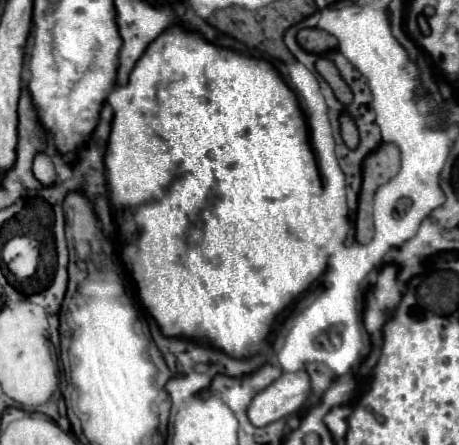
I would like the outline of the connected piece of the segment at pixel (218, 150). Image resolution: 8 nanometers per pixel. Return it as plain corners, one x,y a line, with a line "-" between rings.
170,27
166,29
156,41
152,41
148,45
148,51
144,51
144,55
138,59
136,67
132,69
130,73
130,79
128,79
128,85
124,87
116,87
110,91
108,99
106,99
112,109
114,109
114,119
112,119
112,133
110,133
110,139
108,139
108,145
106,149
106,172
108,187
110,187
110,201
112,201
112,207
114,207
114,213
118,213
118,223
122,227
122,237
124,237
124,253
128,255
130,259
130,265
132,265
132,277
134,281
138,283
138,291
140,291
140,299
144,303
144,307
150,311
150,315
158,321
160,329
164,335
168,337
188,337
188,339
196,339
204,345
210,345
210,347
216,347
232,357
246,357
246,355
254,355
260,351
260,345
266,341
270,329
272,329
272,323
276,321
276,313
282,313
290,303
294,303
294,299
304,293
326,269
326,263
328,263
328,253
322,245
324,237
322,237
322,227
324,227
324,201
322,201
322,181
320,181
320,175
318,175
318,167
316,167
316,159
312,155
312,149
310,149
310,141
308,141
308,125
306,125
306,119
304,119
304,113
296,101
296,95
292,93
292,89
282,81
282,77
278,75
278,71
262,61
262,59
252,59
252,57
244,57
244,55
238,55
238,53
232,53
232,51
226,51
226,49
218,49
210,43
206,43
198,33
188,33
180,27

